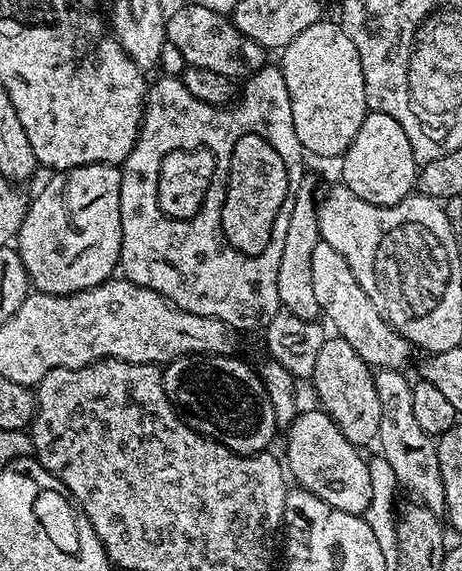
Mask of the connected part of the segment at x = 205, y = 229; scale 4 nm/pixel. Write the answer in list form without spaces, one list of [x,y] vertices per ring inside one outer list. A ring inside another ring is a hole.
[[[277,65],[261,66],[257,72],[245,79],[243,88],[233,104],[213,106],[204,100],[198,100],[184,88],[181,77],[158,78],[149,83],[146,101],[142,111],[142,125],[138,127],[138,139],[134,141],[132,152],[122,163],[122,179],[120,180],[120,228],[122,229],[122,256],[120,270],[129,282],[144,288],[152,288],[152,292],[160,292],[168,300],[172,300],[180,308],[200,316],[212,316],[224,320],[232,327],[246,330],[265,331],[266,326],[280,312],[278,293],[276,292],[276,272],[280,268],[280,252],[284,252],[284,235],[288,233],[290,219],[289,205],[282,205],[275,216],[271,240],[264,252],[259,255],[244,255],[236,251],[226,242],[221,228],[221,208],[225,204],[226,182],[229,180],[229,164],[233,145],[246,133],[265,135],[282,156],[289,170],[290,189],[297,192],[308,170],[302,163],[304,151],[300,144],[300,136],[296,136],[296,124],[292,124],[292,100],[288,96],[288,84],[284,84],[284,76]],[[210,146],[216,156],[212,156],[212,168],[206,174],[206,190],[204,192],[204,210],[202,212],[184,212],[180,206],[156,206],[156,190],[160,190],[160,180],[164,180],[164,162],[174,154],[186,156],[210,156]]]

